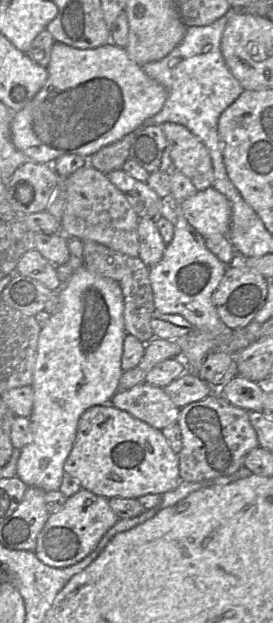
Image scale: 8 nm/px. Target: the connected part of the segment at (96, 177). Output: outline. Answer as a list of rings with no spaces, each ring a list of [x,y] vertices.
[[[87,164],[66,177],[62,177],[66,189],[66,204],[61,218],[61,232],[67,237],[76,237],[81,241],[91,240],[112,250],[131,257],[139,256],[138,223],[140,217],[106,174]]]

